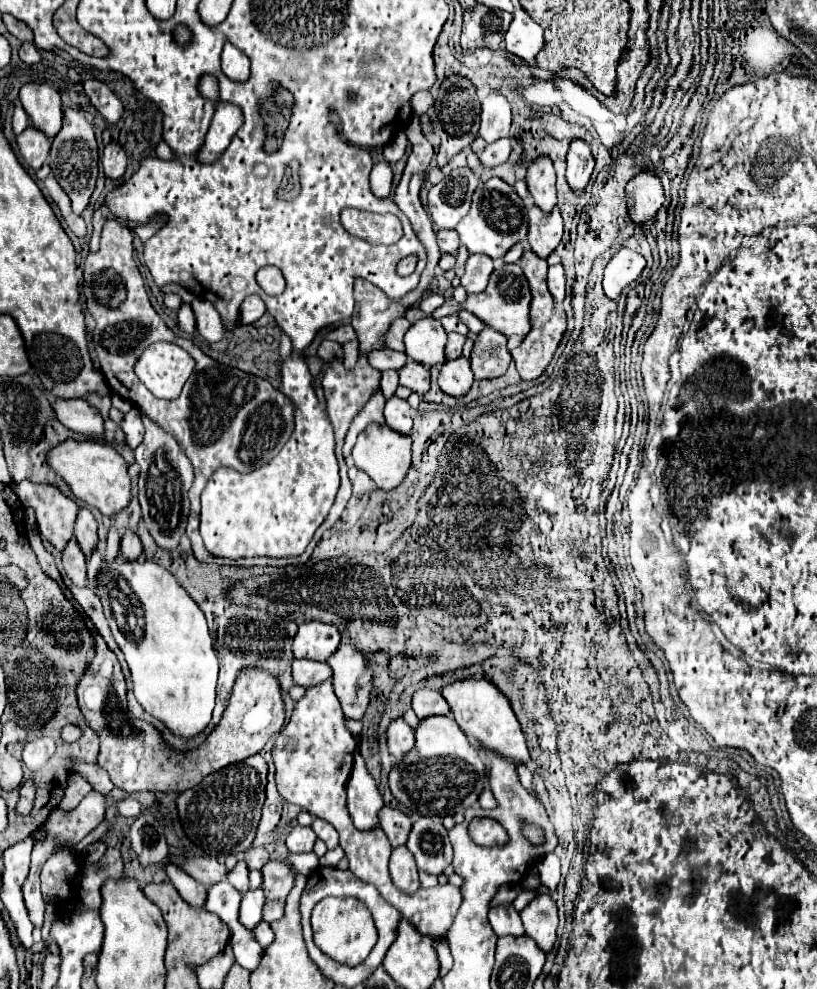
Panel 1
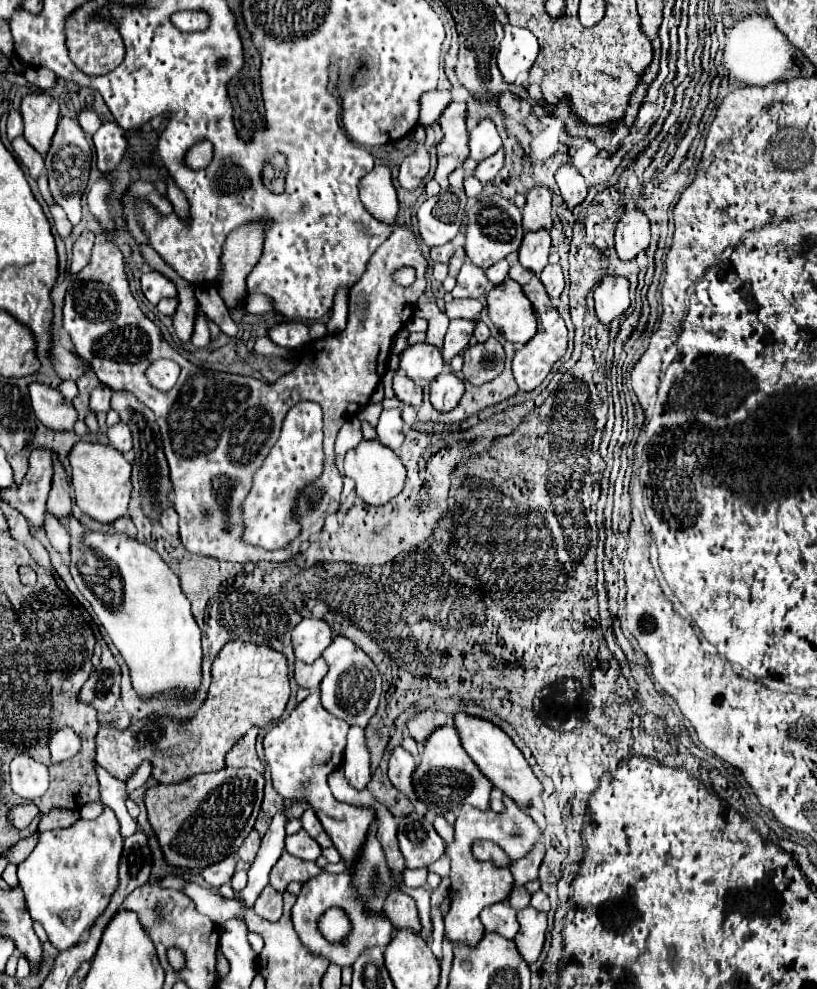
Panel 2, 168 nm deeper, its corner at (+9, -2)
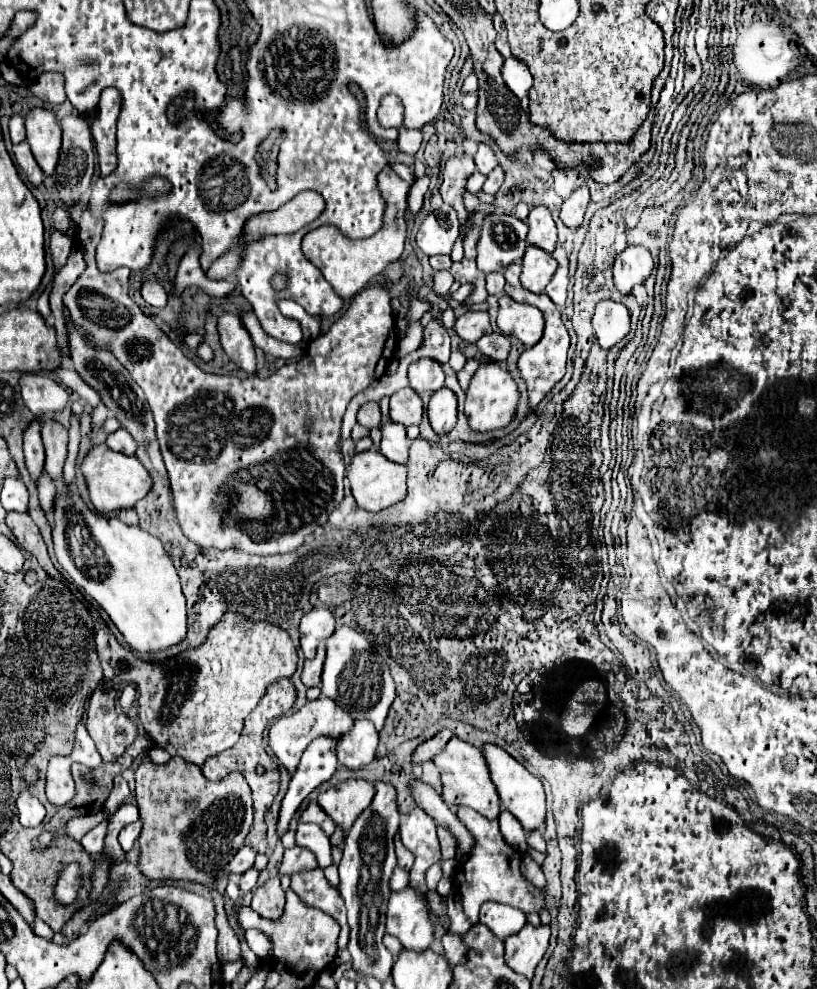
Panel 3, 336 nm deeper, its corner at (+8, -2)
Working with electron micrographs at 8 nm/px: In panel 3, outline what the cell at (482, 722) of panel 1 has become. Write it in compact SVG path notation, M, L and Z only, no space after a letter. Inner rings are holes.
M484 743L482 753L484 753L486 765L488 765L492 783L496 785L500 801L504 803L504 807L516 815L516 819L522 823L522 827L526 831L538 829L546 817L546 795L544 795L542 781L538 777L534 777L524 765L520 765L510 753L506 753L502 747L498 747L494 743Z

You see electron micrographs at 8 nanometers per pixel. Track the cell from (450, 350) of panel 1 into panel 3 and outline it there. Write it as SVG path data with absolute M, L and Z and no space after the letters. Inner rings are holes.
M470 311L470 313L466 313L466 315L462 315L462 317L456 319L454 331L456 331L456 335L458 335L462 341L476 343L482 335L492 333L490 317L488 317L488 313L472 313L472 311Z

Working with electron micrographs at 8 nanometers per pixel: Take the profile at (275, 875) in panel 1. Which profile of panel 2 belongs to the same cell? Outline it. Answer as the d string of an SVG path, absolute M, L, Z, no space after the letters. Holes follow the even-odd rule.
M287 851L281 855L281 859L277 861L277 865L273 867L271 871L271 877L269 877L269 883L277 889L277 891L285 891L287 883L291 881L299 881L299 883L305 883L307 879L319 875L319 867L311 861L303 861L303 859L297 859L293 855L289 855Z

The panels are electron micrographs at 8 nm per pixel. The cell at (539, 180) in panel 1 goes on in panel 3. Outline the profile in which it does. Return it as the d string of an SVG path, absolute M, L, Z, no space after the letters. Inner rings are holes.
M544 205L532 207L530 215L528 215L528 225L530 225L528 243L552 253L554 245L556 245L556 225L554 225L554 219L552 219L548 207L544 207Z

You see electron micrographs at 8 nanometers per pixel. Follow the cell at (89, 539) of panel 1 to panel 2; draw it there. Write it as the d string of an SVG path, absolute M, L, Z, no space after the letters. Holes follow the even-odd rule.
M51 453L51 459L53 459L53 487L49 491L47 511L65 523L71 513L71 487L67 483L67 473L57 453Z

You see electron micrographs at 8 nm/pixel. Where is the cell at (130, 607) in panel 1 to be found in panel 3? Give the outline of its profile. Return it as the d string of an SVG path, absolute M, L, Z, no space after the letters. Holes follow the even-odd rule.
M58 491L52 537L62 569L68 571L74 585L98 601L130 649L158 653L178 645L186 637L186 597L160 539L140 527L122 523L118 517L98 517L72 491Z

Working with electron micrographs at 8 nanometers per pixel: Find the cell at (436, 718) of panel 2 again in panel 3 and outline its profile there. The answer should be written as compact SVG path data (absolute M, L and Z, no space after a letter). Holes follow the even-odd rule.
M448 727L440 729L434 737L430 737L428 741L420 743L412 755L412 763L424 763L428 759L432 759L438 751L442 751L442 747L448 743L448 739L452 737L452 731Z

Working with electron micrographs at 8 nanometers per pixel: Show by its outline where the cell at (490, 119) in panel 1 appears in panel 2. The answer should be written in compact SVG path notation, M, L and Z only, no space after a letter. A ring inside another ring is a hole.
M483 119L469 135L471 159L475 159L475 161L481 161L481 159L487 159L489 155L495 155L499 147L501 147L501 137L489 119Z

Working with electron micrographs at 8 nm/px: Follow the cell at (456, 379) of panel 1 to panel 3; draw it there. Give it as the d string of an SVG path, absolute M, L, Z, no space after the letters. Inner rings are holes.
M448 387L438 389L428 403L428 417L430 417L432 429L438 435L448 433L456 425L456 413L458 413L456 393Z

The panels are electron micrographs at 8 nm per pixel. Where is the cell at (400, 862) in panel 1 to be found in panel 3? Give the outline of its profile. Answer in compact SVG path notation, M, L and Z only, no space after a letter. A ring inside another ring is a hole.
M410 887L390 895L386 917L386 933L400 939L406 949L424 951L434 941L426 907Z

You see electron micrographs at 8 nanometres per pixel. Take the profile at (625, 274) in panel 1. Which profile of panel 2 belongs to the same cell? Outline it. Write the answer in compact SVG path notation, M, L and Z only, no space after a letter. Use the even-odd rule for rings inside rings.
M605 277L595 289L595 311L603 325L609 325L629 309L629 281L621 277Z

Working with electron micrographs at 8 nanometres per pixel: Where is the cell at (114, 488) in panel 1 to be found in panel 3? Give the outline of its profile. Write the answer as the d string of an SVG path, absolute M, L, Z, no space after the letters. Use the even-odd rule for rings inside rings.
M94 445L86 453L80 469L88 485L90 501L98 515L114 515L120 509L132 509L136 501L140 501L152 487L152 479L148 471L142 467L142 463L136 457L116 453L108 445Z

